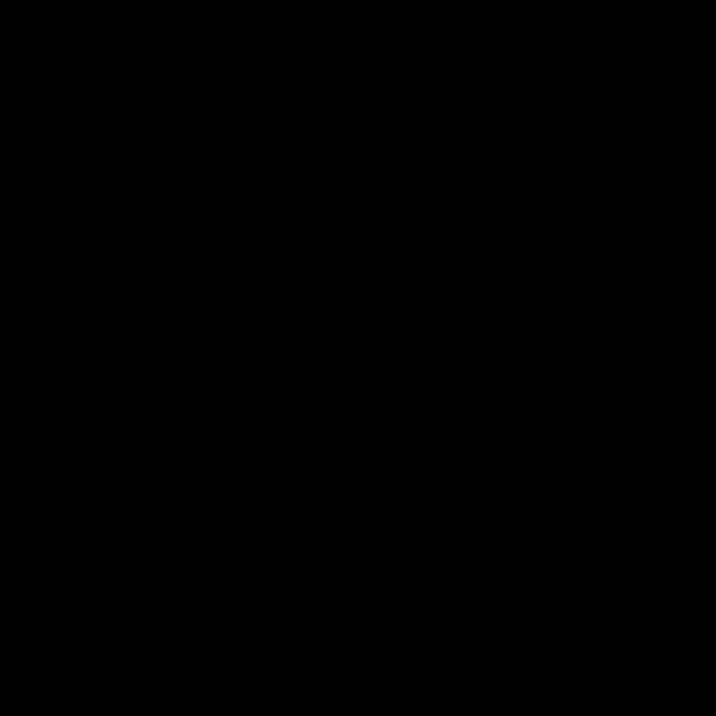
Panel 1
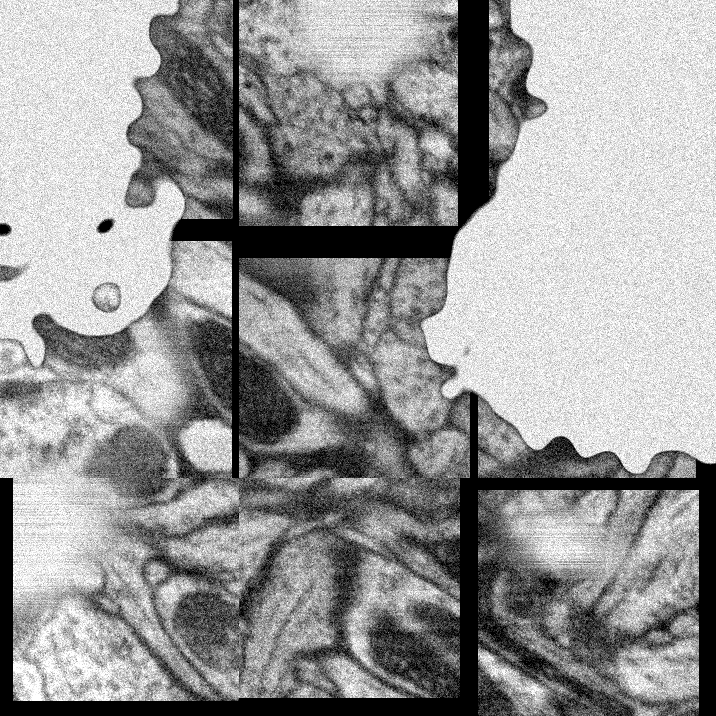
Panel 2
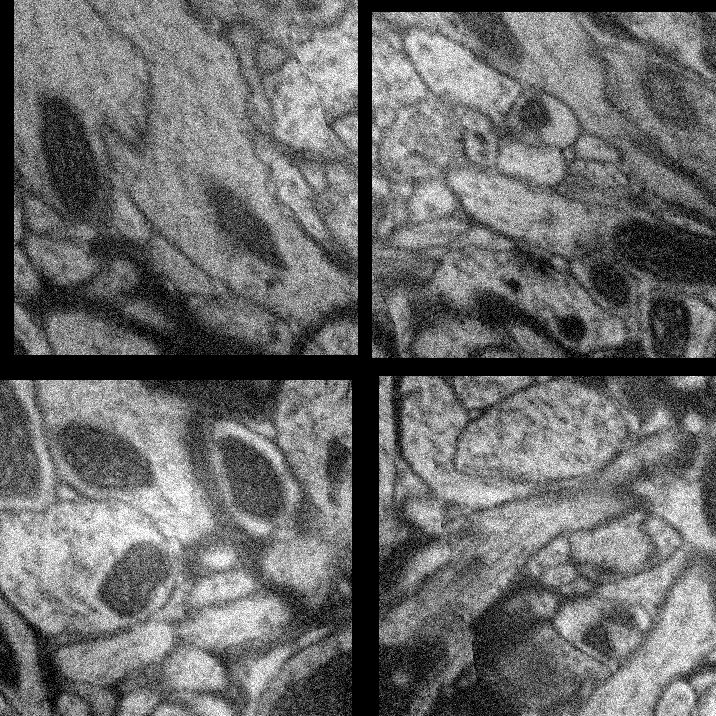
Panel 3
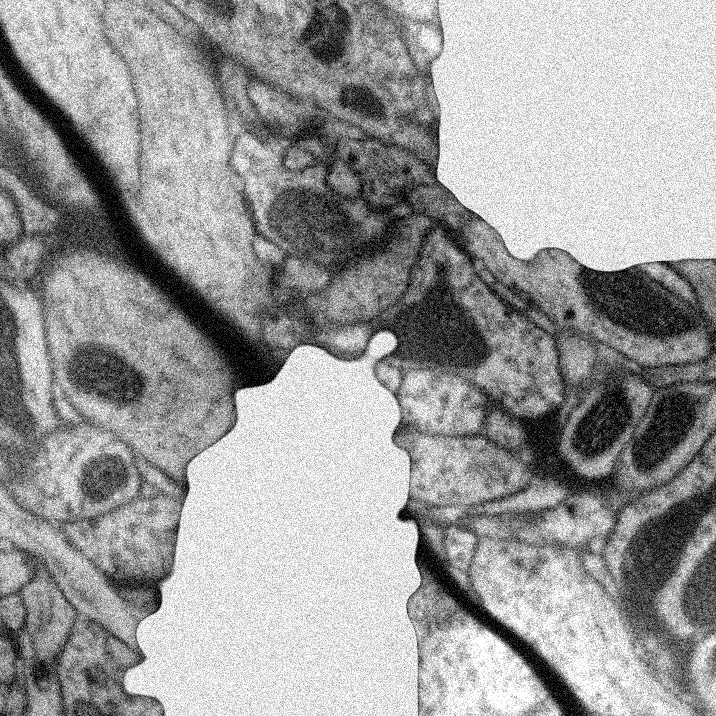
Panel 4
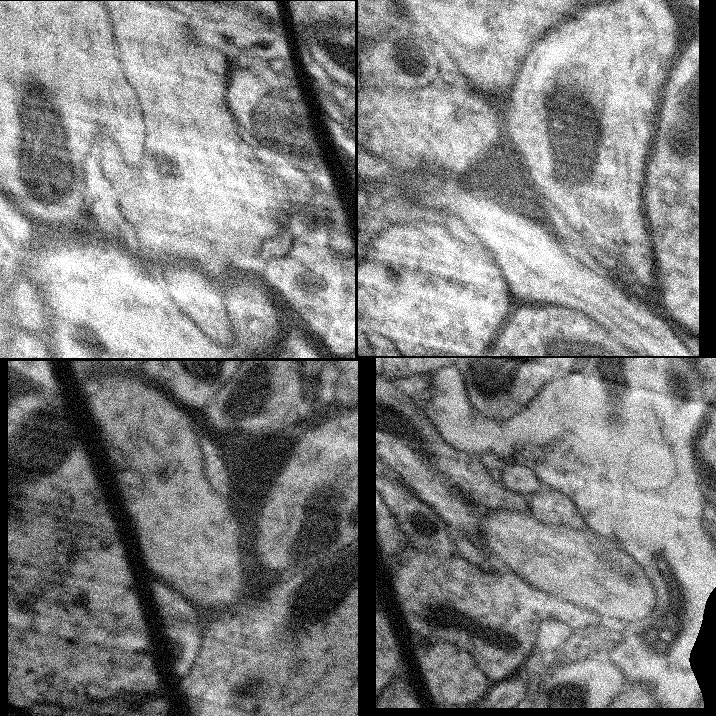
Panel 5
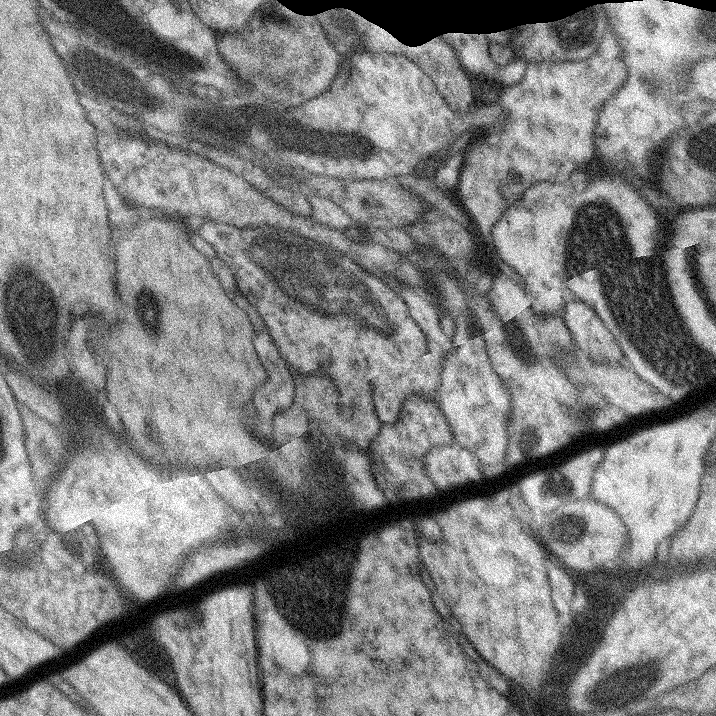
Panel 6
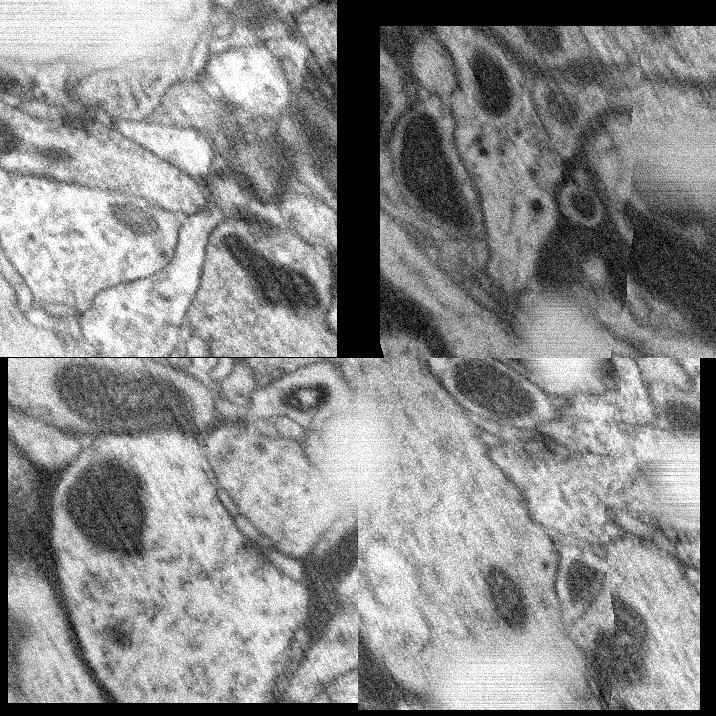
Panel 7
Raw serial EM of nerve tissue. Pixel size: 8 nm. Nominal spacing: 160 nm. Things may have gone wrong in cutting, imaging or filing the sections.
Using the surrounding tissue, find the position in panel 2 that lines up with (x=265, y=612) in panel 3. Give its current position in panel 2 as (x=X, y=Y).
(x=250, y=488)

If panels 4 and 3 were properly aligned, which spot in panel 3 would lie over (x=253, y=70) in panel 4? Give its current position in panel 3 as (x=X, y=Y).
(x=277, y=90)

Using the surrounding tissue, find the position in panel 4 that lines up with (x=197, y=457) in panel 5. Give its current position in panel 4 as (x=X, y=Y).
(x=577, y=546)

